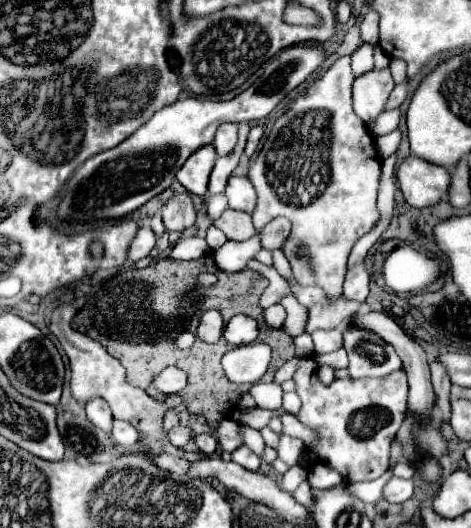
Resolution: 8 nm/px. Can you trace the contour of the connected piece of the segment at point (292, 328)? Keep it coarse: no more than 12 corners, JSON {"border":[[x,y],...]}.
{"border":[[292,291],[282,297],[286,307],[282,329],[292,337],[304,333],[308,309],[298,303]]}

